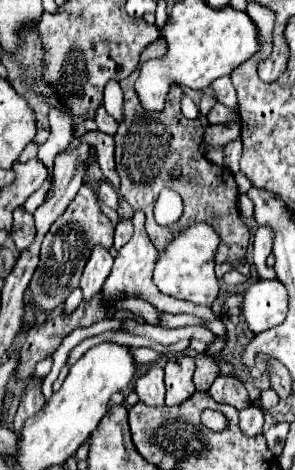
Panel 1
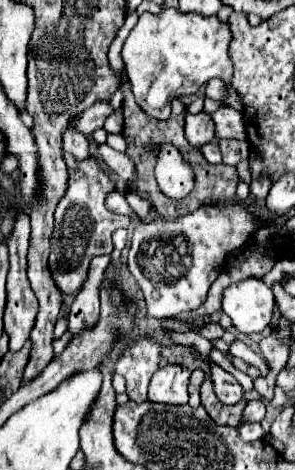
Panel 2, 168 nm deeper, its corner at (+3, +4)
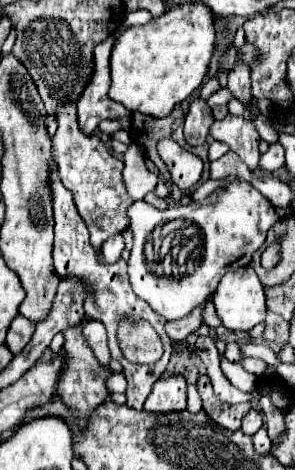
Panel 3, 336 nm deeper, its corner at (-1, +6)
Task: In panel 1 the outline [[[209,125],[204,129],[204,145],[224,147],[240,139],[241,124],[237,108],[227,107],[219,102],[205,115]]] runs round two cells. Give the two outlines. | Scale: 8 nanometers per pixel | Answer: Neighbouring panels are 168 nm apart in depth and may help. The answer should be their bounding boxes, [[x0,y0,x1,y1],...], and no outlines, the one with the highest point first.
[[204,102,240,125],[204,121,241,147]]

